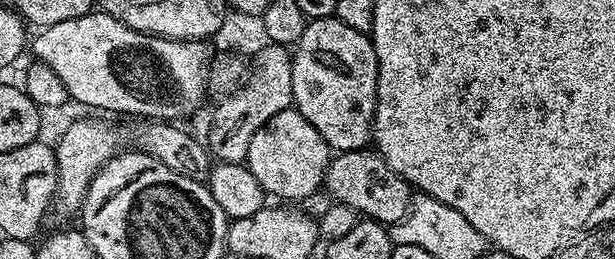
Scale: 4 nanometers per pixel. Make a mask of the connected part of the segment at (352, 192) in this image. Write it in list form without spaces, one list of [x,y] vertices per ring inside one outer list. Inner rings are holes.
[[[373,148],[357,149],[347,153],[335,152],[330,158],[324,182],[325,192],[334,202],[339,201],[358,210],[363,218],[379,221],[384,226],[392,226],[402,221],[410,211],[412,204],[412,186]]]

